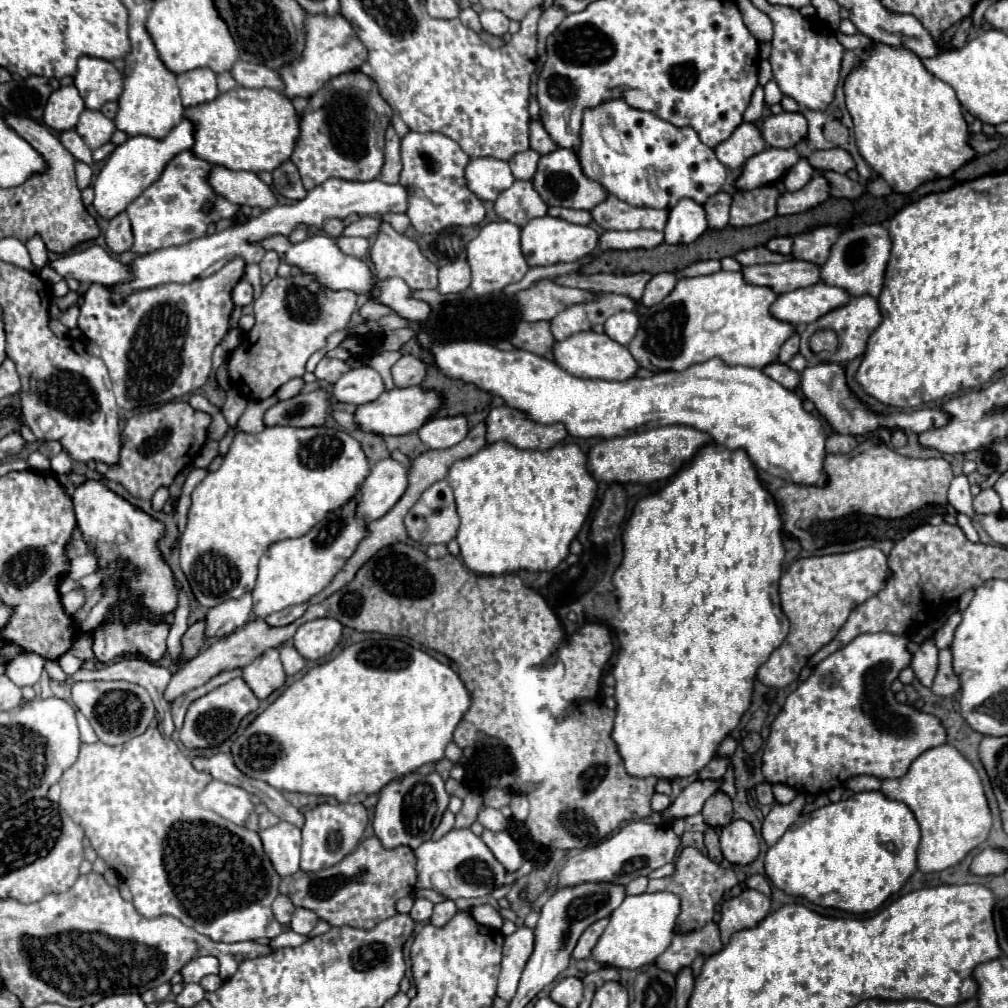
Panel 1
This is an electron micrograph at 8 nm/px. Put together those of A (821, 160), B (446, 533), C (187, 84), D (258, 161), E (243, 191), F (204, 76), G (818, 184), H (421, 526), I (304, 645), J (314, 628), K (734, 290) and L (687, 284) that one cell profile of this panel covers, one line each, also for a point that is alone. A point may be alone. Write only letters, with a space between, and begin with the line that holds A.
A
B H
C F
D
E
G
I J
K L

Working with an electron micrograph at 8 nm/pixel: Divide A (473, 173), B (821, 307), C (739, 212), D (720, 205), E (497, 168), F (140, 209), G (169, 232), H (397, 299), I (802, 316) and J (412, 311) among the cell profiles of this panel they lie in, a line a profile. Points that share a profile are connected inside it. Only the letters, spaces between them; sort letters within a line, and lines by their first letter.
A E
B I
C
D
F G
H J

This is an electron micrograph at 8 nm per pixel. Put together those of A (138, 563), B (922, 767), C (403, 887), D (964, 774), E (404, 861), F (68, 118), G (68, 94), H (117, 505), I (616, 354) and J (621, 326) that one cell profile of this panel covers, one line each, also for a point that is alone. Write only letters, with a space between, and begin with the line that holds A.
A H
B D
C E
F G
I
J

